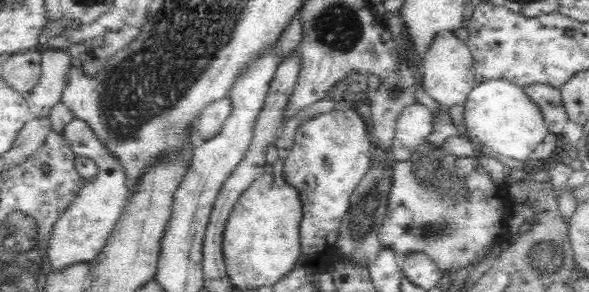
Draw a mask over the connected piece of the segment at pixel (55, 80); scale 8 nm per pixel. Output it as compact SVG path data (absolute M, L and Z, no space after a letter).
M54 49L44 51L41 54L42 77L29 92L24 92L22 95L28 102L30 112L33 118L46 118L50 116L52 107L61 102L61 93L64 91L67 84L67 75L70 71L71 55L67 50Z

